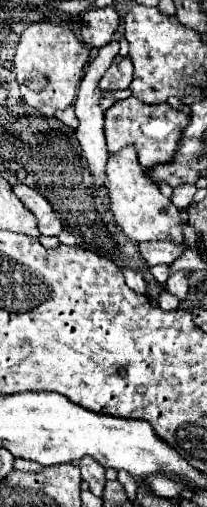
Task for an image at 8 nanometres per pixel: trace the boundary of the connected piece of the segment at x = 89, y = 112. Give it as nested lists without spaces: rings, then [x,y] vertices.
[[[115,35],[105,47],[101,47],[97,51],[97,57],[89,63],[85,75],[83,75],[83,81],[79,85],[79,95],[77,95],[77,101],[75,101],[75,115],[79,119],[79,127],[75,129],[75,137],[79,139],[81,143],[81,149],[91,165],[91,173],[93,173],[93,179],[95,179],[95,185],[97,185],[97,191],[99,195],[103,197],[105,201],[105,207],[109,207],[109,197],[107,197],[107,191],[103,187],[103,179],[105,179],[105,159],[107,159],[107,145],[105,145],[105,135],[103,135],[103,119],[105,119],[105,111],[101,109],[101,89],[99,89],[99,79],[105,75],[105,71],[111,67],[113,59],[117,57],[119,53],[119,37]]]

